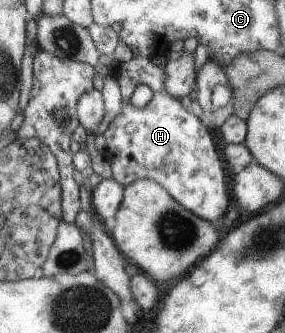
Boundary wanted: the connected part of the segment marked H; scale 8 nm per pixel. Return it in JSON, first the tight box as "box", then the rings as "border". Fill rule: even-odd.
{"box":[103,56,229,222],"border":[[[133,56],[127,62],[116,63],[114,74],[120,85],[123,107],[103,133],[112,178],[122,186],[143,178],[156,180],[168,188],[180,204],[210,222],[227,213],[229,189],[215,143],[195,114],[185,110],[180,99],[167,91],[164,68],[153,64],[152,57]],[[139,83],[147,83],[154,93],[153,99],[141,109],[129,103]]]}

